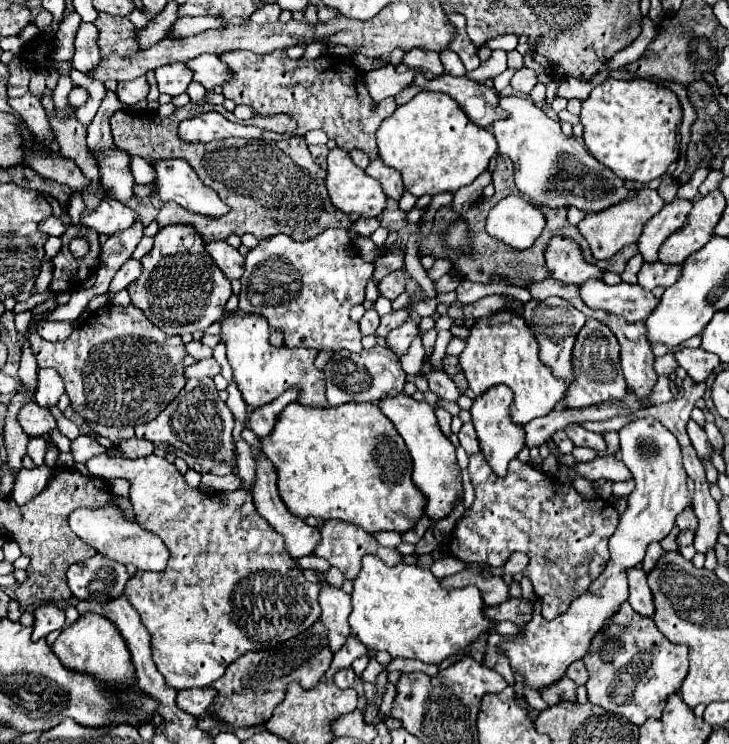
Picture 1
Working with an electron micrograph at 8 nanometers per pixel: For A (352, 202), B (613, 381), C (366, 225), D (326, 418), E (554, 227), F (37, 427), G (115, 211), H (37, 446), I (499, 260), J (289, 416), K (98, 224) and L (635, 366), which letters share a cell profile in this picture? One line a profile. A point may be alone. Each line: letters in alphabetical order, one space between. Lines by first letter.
A
B
C
D J
E I
F
G K
H
L

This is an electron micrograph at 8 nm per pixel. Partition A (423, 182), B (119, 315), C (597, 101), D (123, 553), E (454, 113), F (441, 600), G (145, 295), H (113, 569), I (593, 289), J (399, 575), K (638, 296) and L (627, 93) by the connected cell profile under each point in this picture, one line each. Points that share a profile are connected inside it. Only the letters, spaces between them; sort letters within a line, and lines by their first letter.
A E
B
C L
D
F J
G
H
I K

